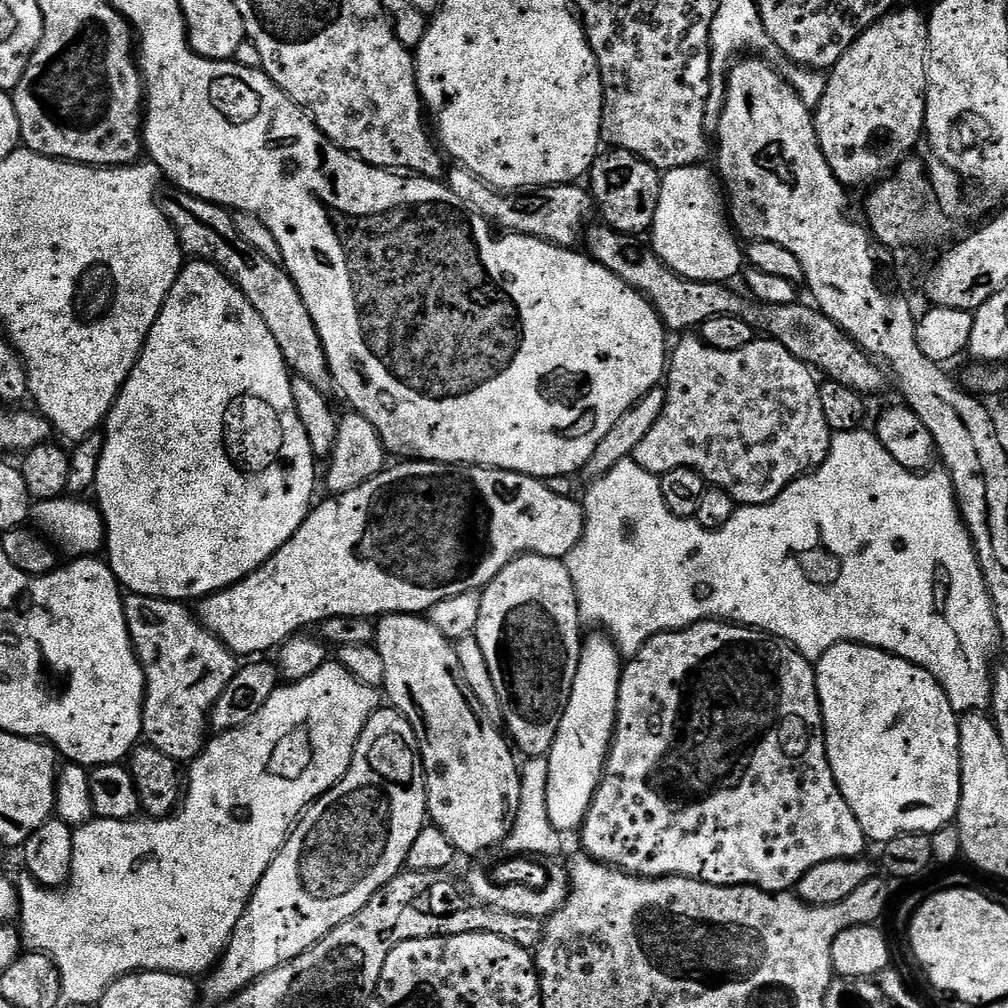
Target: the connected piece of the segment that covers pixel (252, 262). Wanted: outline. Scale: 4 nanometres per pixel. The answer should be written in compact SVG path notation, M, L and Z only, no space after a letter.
M168 191L172 192L166 193L165 196L163 193L162 207L173 230L176 231L177 238L180 239L181 249L189 257L215 264L231 280L235 280L242 294L246 294L250 306L254 306L254 310L262 314L266 326L270 326L270 334L274 334L274 342L278 342L278 350L282 350L289 369L295 375L302 376L314 386L318 386L318 390L331 393L334 381L326 350L322 346L322 338L288 269L283 263L266 258L262 250L250 246L250 242L246 242L246 238L238 234L238 226L229 209L191 196L188 192Z

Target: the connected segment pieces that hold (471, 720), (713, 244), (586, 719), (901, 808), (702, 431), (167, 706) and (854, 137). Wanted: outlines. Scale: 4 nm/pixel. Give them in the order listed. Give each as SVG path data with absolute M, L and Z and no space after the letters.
M395 612L389 616L382 616L379 617L375 629L376 639L374 641L374 649L381 660L381 665L385 667L385 678L382 685L383 691L386 693L386 696L386 691L388 691L388 696L392 699L389 700L391 707L407 718L420 743L420 757L424 763L424 781L428 787L428 815L431 823L435 827L440 828L442 834L446 834L446 838L450 838L450 842L456 847L457 853L463 855L465 852L468 856L476 856L479 852L484 852L487 848L494 847L495 844L503 845L508 839L508 831L516 820L518 806L520 805L520 768L518 767L518 760L516 764L515 758L512 757L513 749L510 747L505 733L501 729L501 733L496 729L497 721L489 716L488 711L478 702L478 698L474 698L474 690L470 690L470 685L468 685L466 678L462 674L462 666L458 662L455 643L445 638L442 630L438 630L438 626L434 626L420 614Z
M708 166L675 168L663 173L650 243L662 262L687 280L732 282L740 267L741 272L745 267L746 252L734 231L725 189L717 173L704 167Z
M599 635L589 640L587 637L583 641L574 690L570 690L570 702L562 714L558 734L546 757L546 806L550 822L561 834L575 833L584 827L588 808L592 805L600 777L604 774L604 763L608 760L608 750L612 746L612 733L616 730L622 657L620 649L607 635Z
M836 644L830 650L826 650L826 654L815 665L815 670L820 709L824 715L824 741L830 770L850 810L854 810L854 818L858 818L865 837L869 841L883 842L907 832L936 834L939 828L951 825L956 819L956 811L960 808L960 721L958 713L953 710L946 698L943 686L925 668L919 668L900 656L882 651L881 648L870 648L867 644Z
M684 334L675 341L670 352L670 359L666 369L666 406L662 408L662 418L654 422L654 427L642 442L632 451L631 459L642 466L642 470L652 472L658 477L666 475L670 470L679 468L693 468L702 478L708 481L714 488L726 490L730 498L734 498L737 505L745 504L769 504L786 486L790 486L800 476L807 476L809 472L820 467L822 461L828 457L828 451L832 445L833 431L826 422L826 414L822 414L822 398L820 397L821 381L817 373L809 368L804 361L794 358L786 346L782 346L777 340L771 338L757 338L742 346L742 350L720 350L707 344L699 334Z
M128 594L124 598L124 613L126 614L128 629L132 635L132 646L136 650L136 656L139 657L140 665L144 671L144 730L142 736L151 747L162 750L162 754L166 754L166 758L174 758L178 762L191 762L203 752L205 743L210 736L210 713L212 707L218 702L222 690L226 690L230 678L234 678L238 667L238 660L234 653L209 628L204 627L200 623L199 619L194 615L193 609L191 612L188 608L191 607L174 600L159 600L153 596Z
M897 7L895 10L883 16L877 22L872 24L867 30L860 35L859 38L850 46L850 50L846 50L846 54L842 54L842 58L838 58L838 62L830 69L826 76L824 93L819 104L814 108L814 119L816 121L816 133L818 134L818 142L822 146L822 150L826 154L826 162L832 168L832 173L840 179L840 183L845 186L851 184L868 184L879 181L881 178L887 177L916 148L916 143L921 143L922 137L925 135L924 115L926 114L926 106L928 105L928 16L920 13L916 8Z

